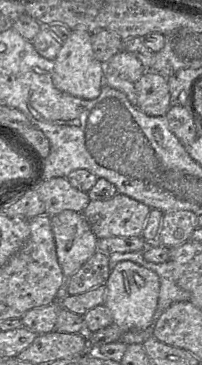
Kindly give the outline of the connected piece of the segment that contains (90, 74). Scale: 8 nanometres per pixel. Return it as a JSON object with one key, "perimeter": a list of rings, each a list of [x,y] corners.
{"perimeter":[[[73,30],[62,43],[55,60],[52,74],[54,86],[69,95],[91,100],[97,98],[105,85],[106,63],[99,61],[92,48],[92,34],[83,30]]]}

